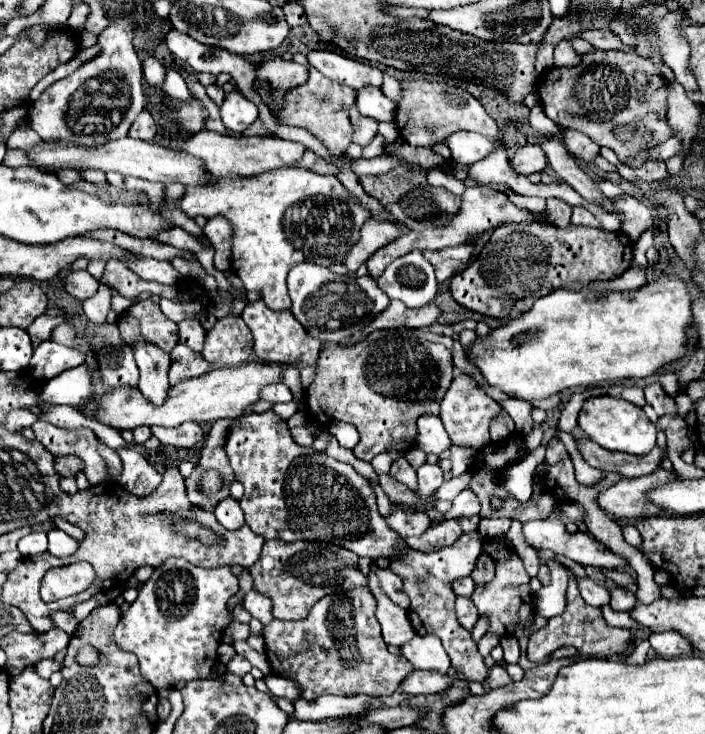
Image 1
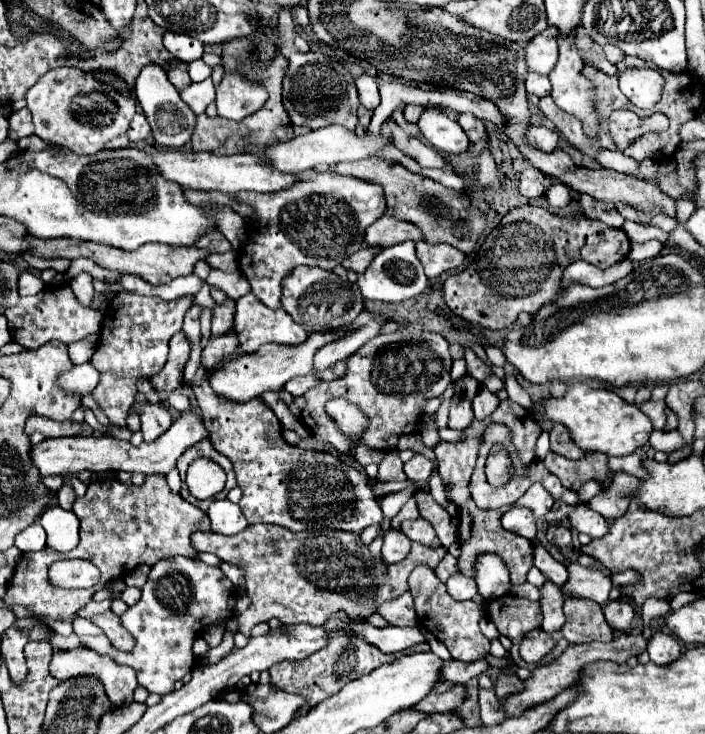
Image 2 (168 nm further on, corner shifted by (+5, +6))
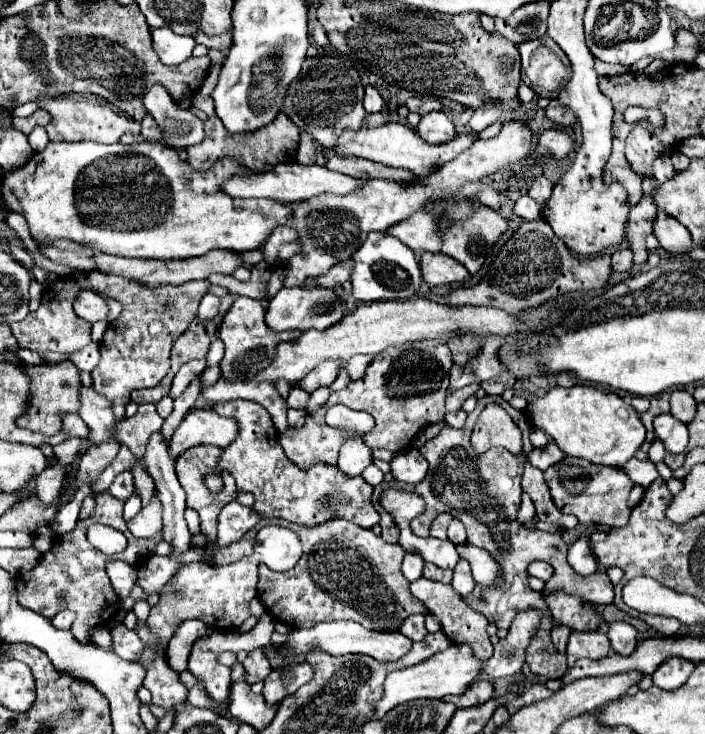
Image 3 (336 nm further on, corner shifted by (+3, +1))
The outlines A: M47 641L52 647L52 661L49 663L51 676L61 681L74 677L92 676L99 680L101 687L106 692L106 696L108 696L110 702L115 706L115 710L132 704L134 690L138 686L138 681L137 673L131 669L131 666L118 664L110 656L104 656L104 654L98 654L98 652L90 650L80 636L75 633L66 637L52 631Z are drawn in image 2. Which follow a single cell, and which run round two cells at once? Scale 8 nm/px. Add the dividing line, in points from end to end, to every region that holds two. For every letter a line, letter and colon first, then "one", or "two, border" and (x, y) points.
A: one

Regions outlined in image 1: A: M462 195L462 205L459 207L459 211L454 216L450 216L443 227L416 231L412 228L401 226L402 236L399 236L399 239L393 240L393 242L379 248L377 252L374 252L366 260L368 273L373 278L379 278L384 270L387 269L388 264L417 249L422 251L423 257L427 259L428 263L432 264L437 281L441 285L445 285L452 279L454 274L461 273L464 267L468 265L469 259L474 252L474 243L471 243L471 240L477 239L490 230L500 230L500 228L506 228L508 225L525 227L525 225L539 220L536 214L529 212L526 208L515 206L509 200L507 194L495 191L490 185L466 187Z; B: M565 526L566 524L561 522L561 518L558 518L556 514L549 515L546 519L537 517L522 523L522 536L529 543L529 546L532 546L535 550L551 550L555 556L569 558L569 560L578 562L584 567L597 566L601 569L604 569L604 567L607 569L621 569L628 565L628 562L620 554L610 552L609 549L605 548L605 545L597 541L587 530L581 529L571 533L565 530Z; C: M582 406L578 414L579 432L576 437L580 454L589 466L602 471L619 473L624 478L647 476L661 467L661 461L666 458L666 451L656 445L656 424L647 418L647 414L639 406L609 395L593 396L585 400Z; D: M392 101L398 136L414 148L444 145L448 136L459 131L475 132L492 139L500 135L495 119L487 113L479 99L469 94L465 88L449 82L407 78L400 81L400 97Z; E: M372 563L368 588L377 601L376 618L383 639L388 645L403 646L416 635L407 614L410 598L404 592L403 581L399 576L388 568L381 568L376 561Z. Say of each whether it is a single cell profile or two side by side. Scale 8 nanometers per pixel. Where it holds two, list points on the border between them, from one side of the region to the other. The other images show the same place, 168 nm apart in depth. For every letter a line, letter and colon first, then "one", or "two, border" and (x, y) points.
A: two, border (470, 243), (458, 243), (440, 249), (426, 248), (422, 251)
B: one
C: two, border (579, 432), (583, 432), (608, 450), (625, 451), (632, 454), (646, 453), (655, 444)
D: one
E: two, border (371, 573), (376, 576), (380, 589), (394, 603), (406, 610)

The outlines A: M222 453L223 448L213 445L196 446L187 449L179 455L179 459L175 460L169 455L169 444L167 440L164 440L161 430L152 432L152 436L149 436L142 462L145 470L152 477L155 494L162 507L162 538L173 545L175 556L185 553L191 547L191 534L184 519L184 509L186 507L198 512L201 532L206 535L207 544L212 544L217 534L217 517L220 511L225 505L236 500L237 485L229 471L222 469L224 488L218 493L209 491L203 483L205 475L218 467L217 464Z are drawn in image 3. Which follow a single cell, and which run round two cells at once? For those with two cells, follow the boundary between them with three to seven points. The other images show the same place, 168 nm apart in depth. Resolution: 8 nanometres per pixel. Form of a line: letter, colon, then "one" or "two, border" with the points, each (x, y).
A: two, border (175, 460), (175, 474), (179, 485), (184, 491), (185, 504), (187, 506)

